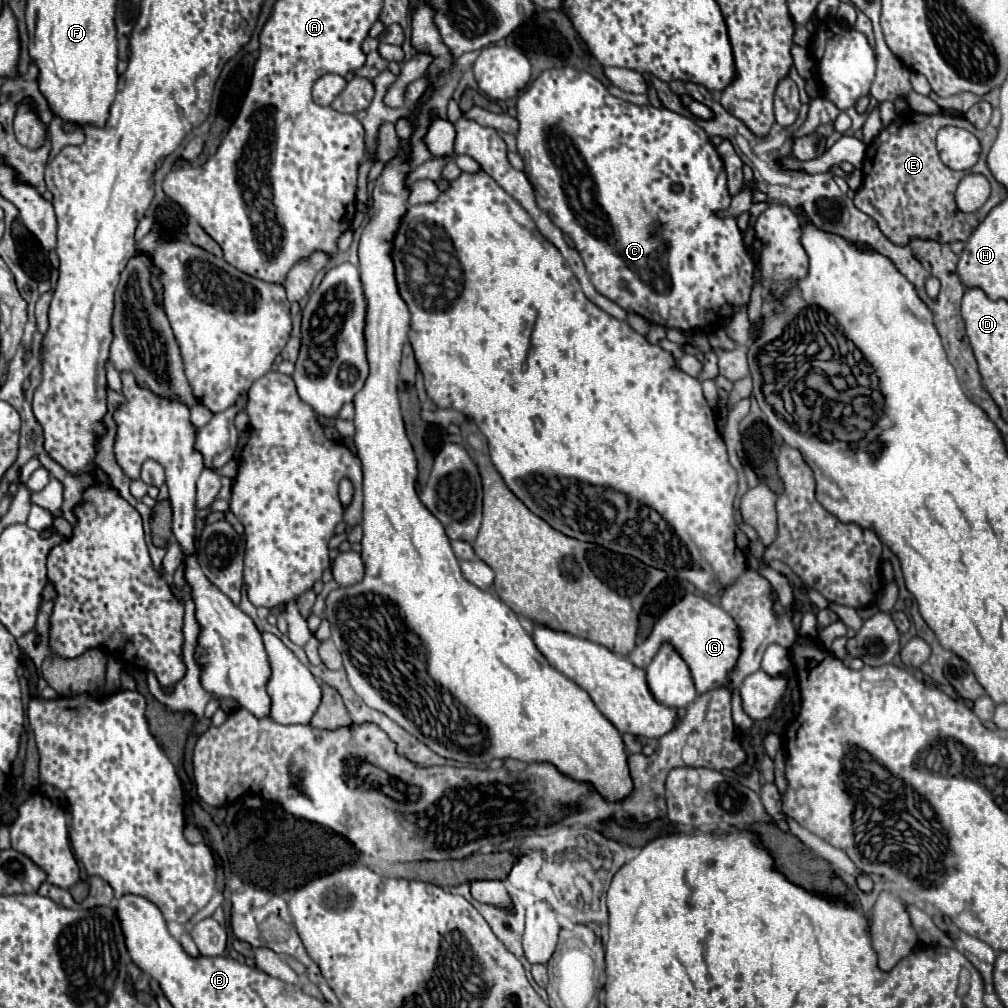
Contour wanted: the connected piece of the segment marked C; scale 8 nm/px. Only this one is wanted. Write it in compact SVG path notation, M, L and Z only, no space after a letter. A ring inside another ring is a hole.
M562 67L562 69L546 69L542 75L520 95L518 99L518 121L520 121L520 131L516 135L518 139L518 153L524 159L524 173L530 179L538 207L548 213L552 223L566 231L566 235L574 241L574 247L584 259L586 271L590 275L592 285L596 291L616 305L620 305L626 313L638 313L652 325L662 325L664 329L678 329L684 333L694 333L694 331L704 331L704 333L714 333L722 325L722 315L720 309L724 305L732 305L734 309L746 307L750 303L750 293L754 287L754 269L762 271L762 285L770 291L772 299L784 297L788 293L788 285L792 281L800 281L800 277L808 275L808 253L804 253L804 247L800 245L800 217L786 205L770 205L764 213L754 223L754 239L762 243L760 253L750 245L744 245L744 231L740 231L738 223L734 217L720 219L716 217L716 211L728 209L732 197L728 193L728 181L726 181L726 171L724 171L724 161L718 155L718 151L712 147L706 131L698 127L690 117L684 117L680 113L674 113L670 109L658 109L652 105L632 105L628 101L622 101L614 95L608 93L608 89L594 79L586 71L578 71L572 67ZM670 183L680 183L682 191L674 193L670 191Z

